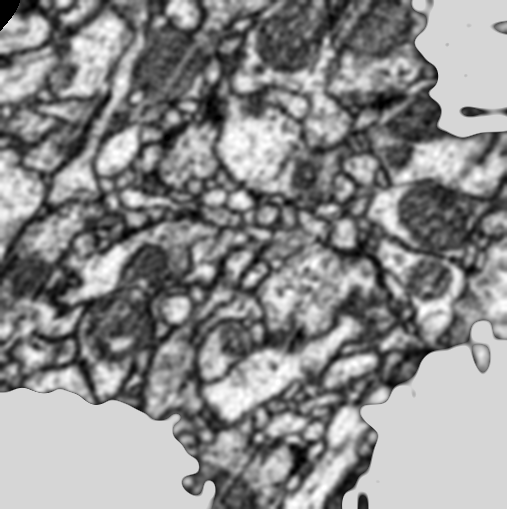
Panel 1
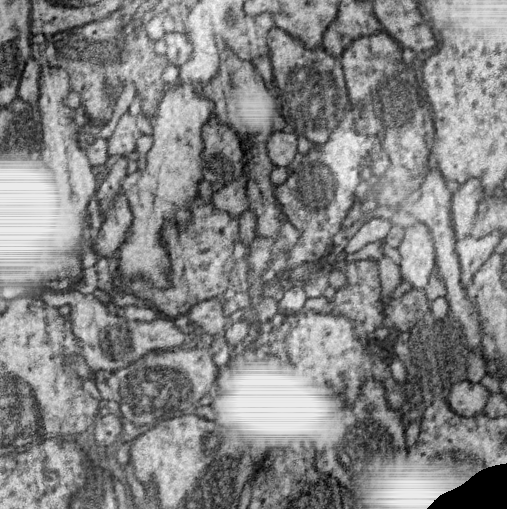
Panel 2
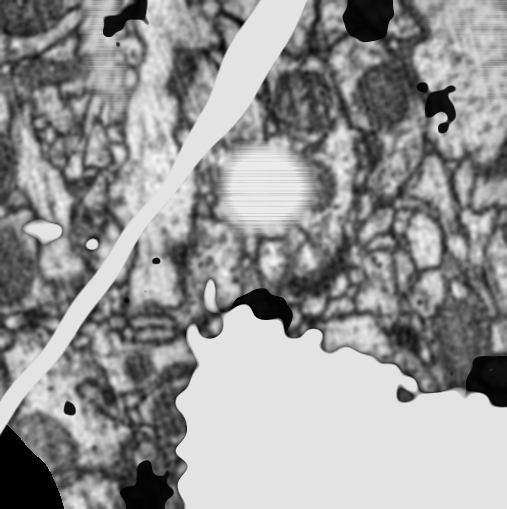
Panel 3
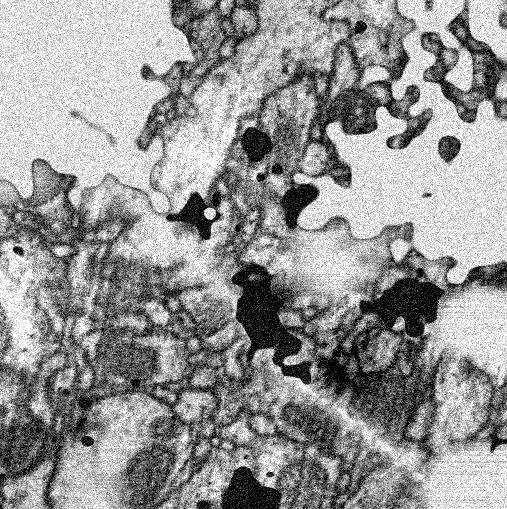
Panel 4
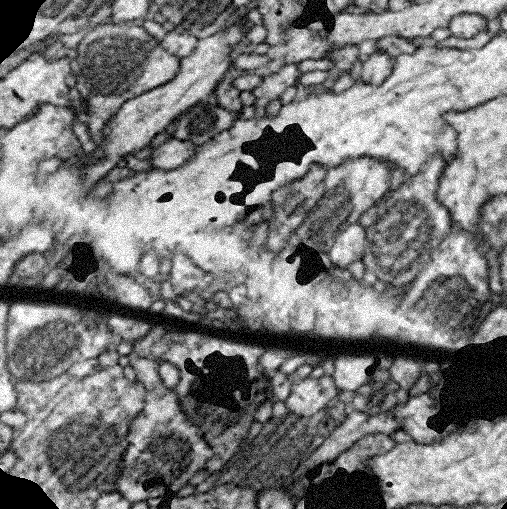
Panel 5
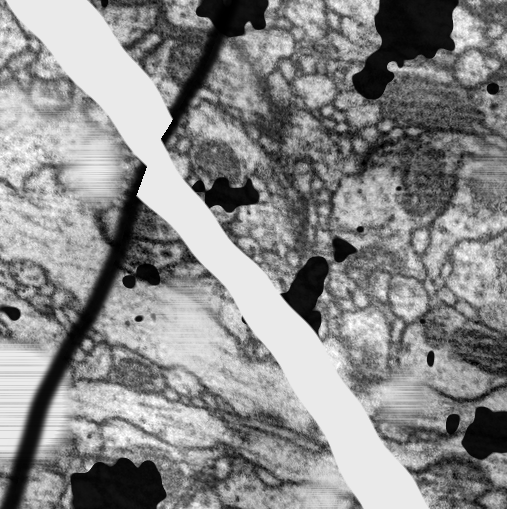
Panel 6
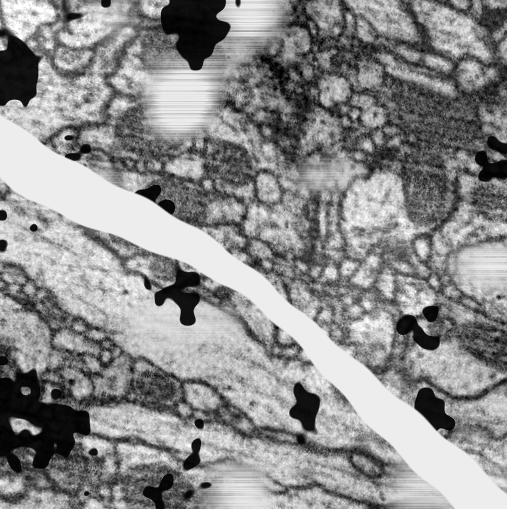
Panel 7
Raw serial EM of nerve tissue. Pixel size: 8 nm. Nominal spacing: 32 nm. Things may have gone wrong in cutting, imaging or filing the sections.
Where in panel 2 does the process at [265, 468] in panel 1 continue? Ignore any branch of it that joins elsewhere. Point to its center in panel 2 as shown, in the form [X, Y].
[96, 57]

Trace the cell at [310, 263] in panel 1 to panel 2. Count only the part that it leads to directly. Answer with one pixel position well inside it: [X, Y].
[199, 251]

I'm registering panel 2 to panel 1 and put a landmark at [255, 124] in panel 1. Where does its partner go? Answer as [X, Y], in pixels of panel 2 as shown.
[335, 366]

